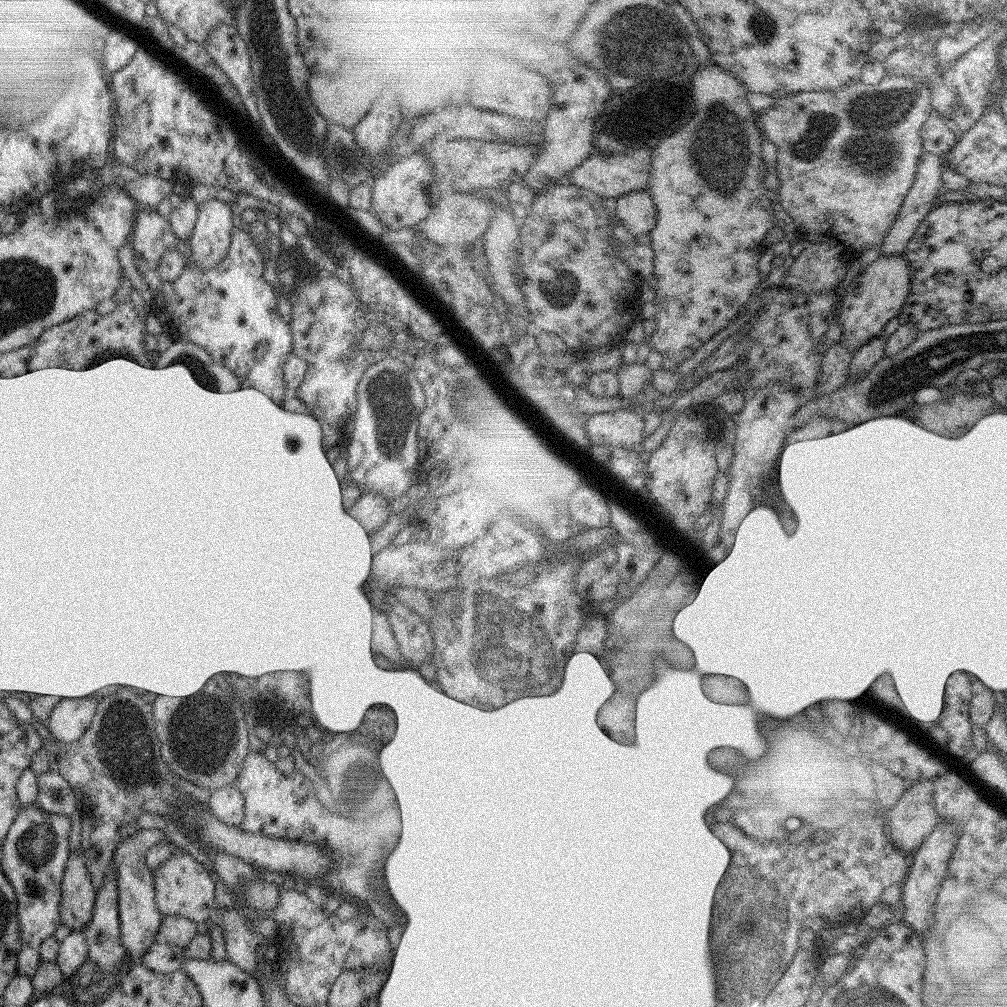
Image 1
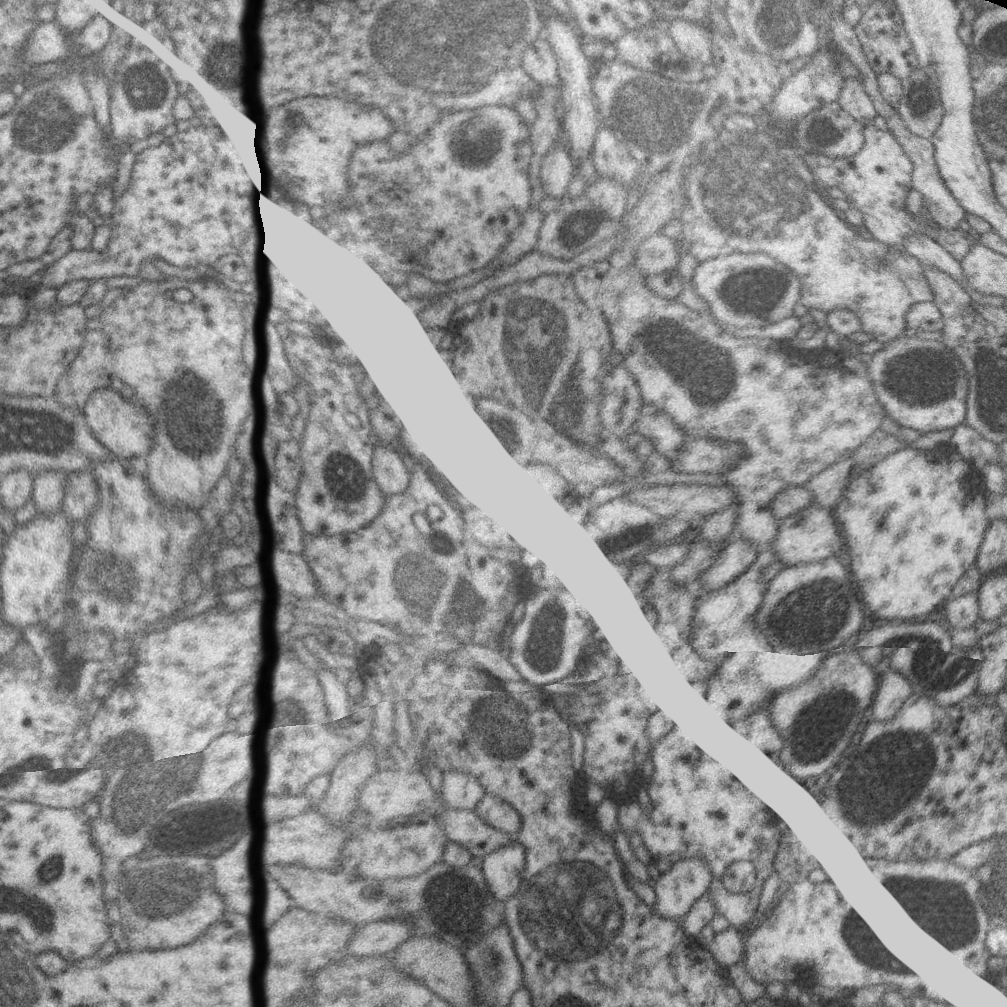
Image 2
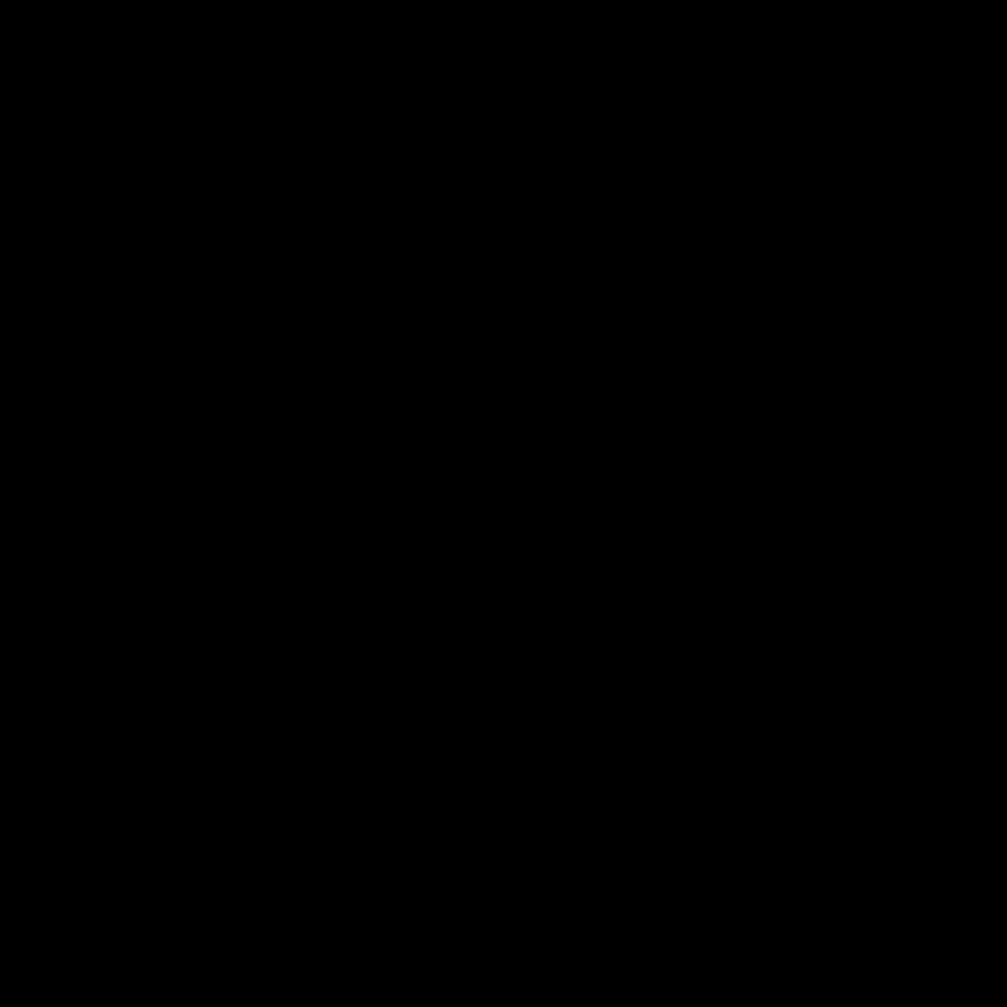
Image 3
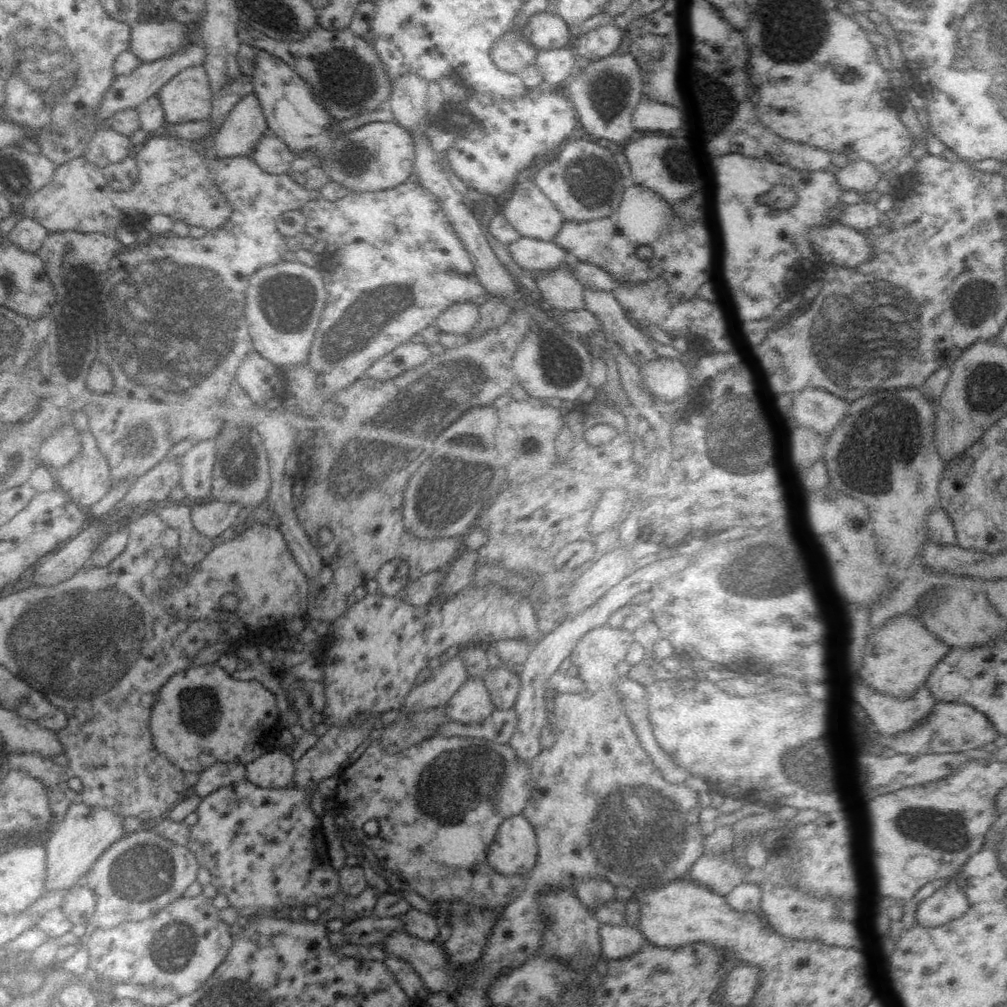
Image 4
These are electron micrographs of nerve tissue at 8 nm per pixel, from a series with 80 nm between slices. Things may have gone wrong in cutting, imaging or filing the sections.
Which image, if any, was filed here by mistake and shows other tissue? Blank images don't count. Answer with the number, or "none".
none

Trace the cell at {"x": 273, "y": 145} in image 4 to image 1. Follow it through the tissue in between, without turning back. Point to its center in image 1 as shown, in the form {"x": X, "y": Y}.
{"x": 226, "y": 804}

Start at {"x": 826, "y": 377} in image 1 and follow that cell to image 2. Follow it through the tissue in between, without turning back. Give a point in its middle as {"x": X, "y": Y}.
{"x": 80, "y": 492}

